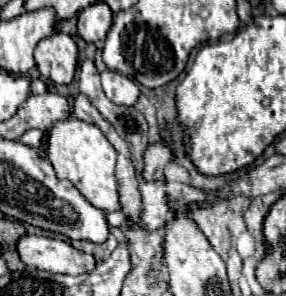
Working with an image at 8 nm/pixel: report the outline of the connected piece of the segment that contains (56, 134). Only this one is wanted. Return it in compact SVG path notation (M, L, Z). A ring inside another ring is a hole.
M69 117L65 121L57 121L49 129L47 137L47 159L53 165L59 179L71 181L91 205L107 211L119 209L117 199L117 183L115 183L115 161L117 153L113 145L105 139L99 127L79 121L75 117Z

